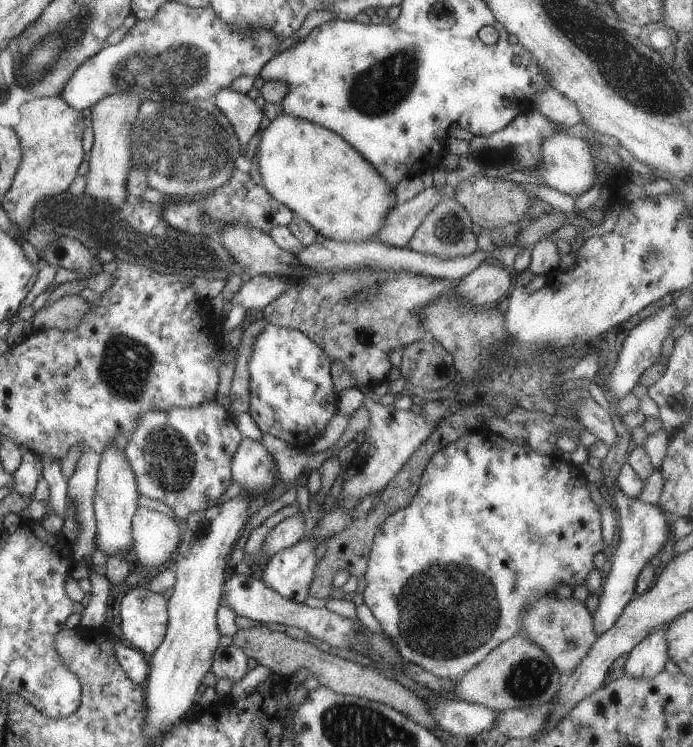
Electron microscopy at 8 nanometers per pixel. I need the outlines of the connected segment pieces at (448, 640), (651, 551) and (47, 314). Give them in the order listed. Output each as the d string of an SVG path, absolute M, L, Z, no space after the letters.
M487 428L463 433L458 439L449 441L443 448L431 455L422 470L418 488L411 500L400 509L392 512L375 532L367 559L366 580L363 588L363 602L379 623L385 637L393 642L404 661L417 664L437 678L457 680L471 670L490 650L504 640L517 634L522 627L524 609L545 594L554 593L557 586L567 584L573 587L585 584L587 573L593 567L593 555L601 551L601 525L598 506L591 501L587 480L579 466L566 458L554 454L535 453L526 444L515 443Z
M612 482L609 483L607 494L614 493L612 500L616 506L617 523L619 525L616 535L619 534L617 547L610 549L608 558L610 570L605 578L601 580L601 588L598 594L598 606L592 617L592 629L598 637L609 630L623 607L634 598L634 586L636 578L641 569L648 564L649 559L663 547L667 541L670 531L670 519L667 513L657 504L643 502L637 497L625 496Z
M79 294L68 295L49 306L41 307L29 320L32 322L33 329L56 328L60 331L70 331L80 323L89 308L90 303Z

